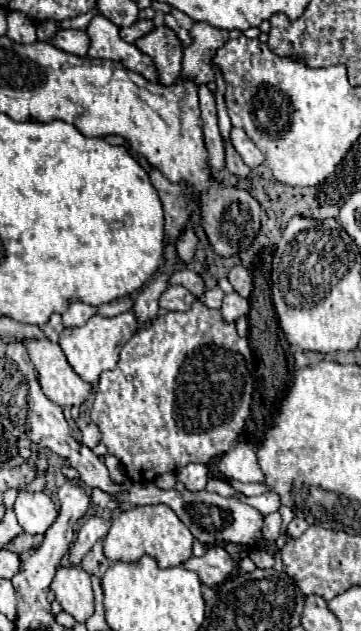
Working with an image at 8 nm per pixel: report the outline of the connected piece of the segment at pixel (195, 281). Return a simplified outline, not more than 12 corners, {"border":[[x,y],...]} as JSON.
{"border":[[176,270],[168,286],[184,286],[192,294],[204,294],[202,278],[192,270]]}

